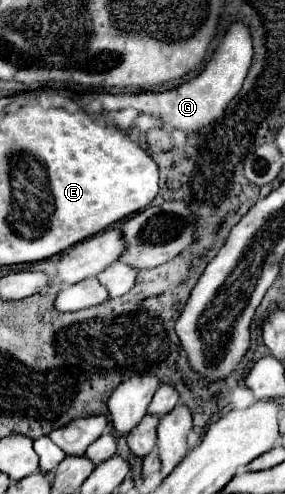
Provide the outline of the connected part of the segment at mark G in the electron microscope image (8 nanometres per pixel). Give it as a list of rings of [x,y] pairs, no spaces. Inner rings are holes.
[[[233,20],[229,24],[229,28],[225,30],[223,42],[219,42],[217,50],[205,62],[203,70],[195,78],[183,82],[181,86],[177,86],[173,90],[165,90],[165,92],[99,94],[99,100],[101,100],[103,110],[107,110],[107,112],[131,106],[139,112],[151,112],[151,114],[161,116],[163,122],[173,126],[175,130],[193,134],[193,132],[199,132],[199,128],[203,128],[205,124],[211,124],[215,118],[219,118],[223,114],[223,110],[227,108],[227,104],[231,102],[231,98],[241,90],[241,84],[251,66],[251,56],[253,56],[253,48],[251,48],[249,28],[245,24],[241,24],[241,20]]]

